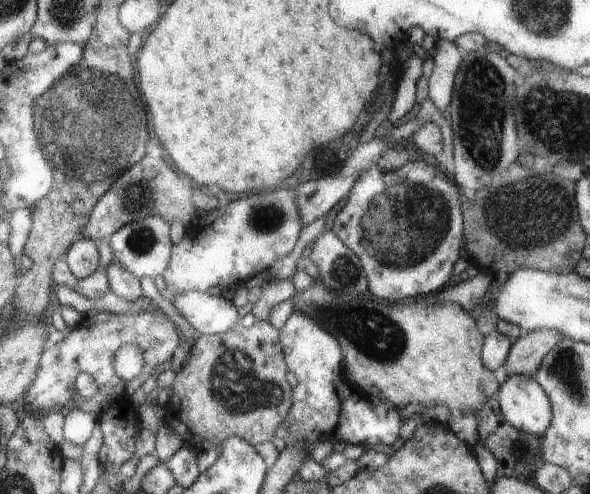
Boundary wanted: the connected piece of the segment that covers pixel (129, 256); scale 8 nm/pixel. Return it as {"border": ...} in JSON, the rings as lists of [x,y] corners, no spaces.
{"border":[[[153,215],[128,223],[110,236],[108,243],[113,251],[113,260],[121,263],[127,271],[131,271],[139,279],[162,276],[169,267],[174,246],[171,235],[169,235],[170,223],[171,221],[163,219],[161,215]]]}

